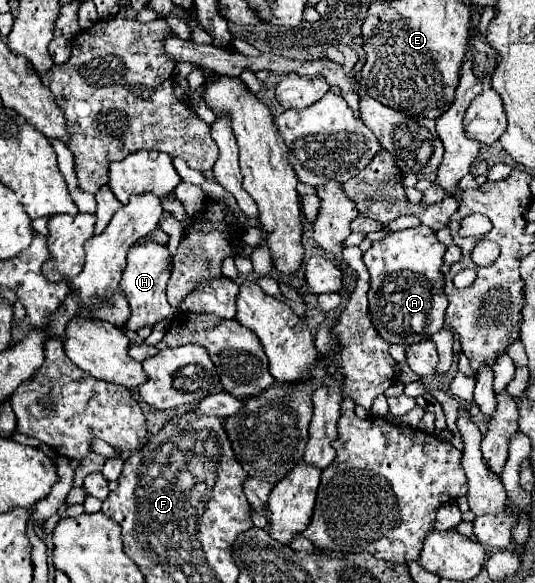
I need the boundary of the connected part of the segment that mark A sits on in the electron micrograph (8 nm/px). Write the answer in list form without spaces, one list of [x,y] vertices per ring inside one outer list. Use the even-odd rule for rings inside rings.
[[[425,225],[389,233],[383,241],[375,241],[363,255],[367,271],[371,275],[369,315],[373,327],[387,343],[403,347],[431,339],[443,329],[447,297],[443,293],[443,255],[447,247],[437,241],[435,231]]]

